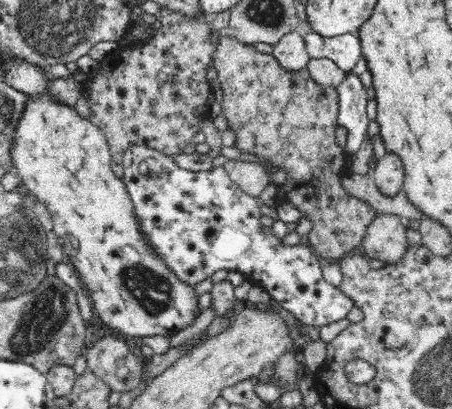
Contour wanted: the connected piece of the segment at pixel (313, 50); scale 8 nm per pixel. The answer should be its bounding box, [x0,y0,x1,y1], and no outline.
[304,32,361,73]

